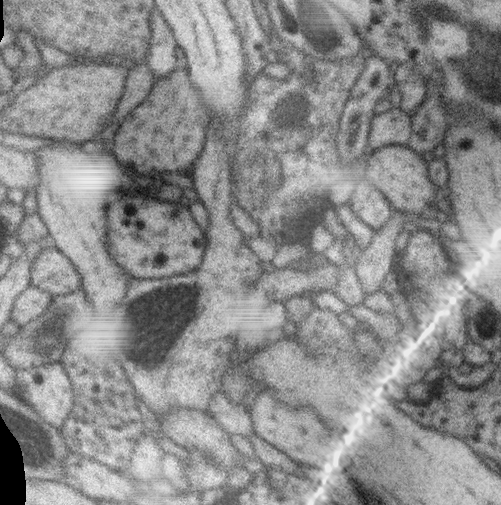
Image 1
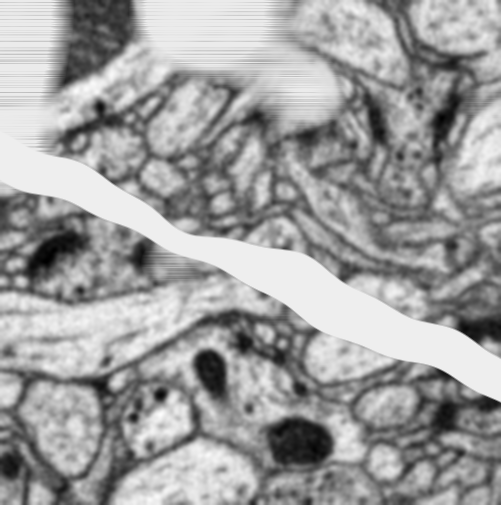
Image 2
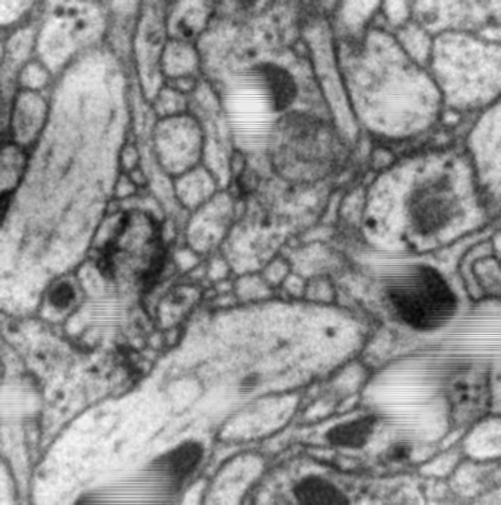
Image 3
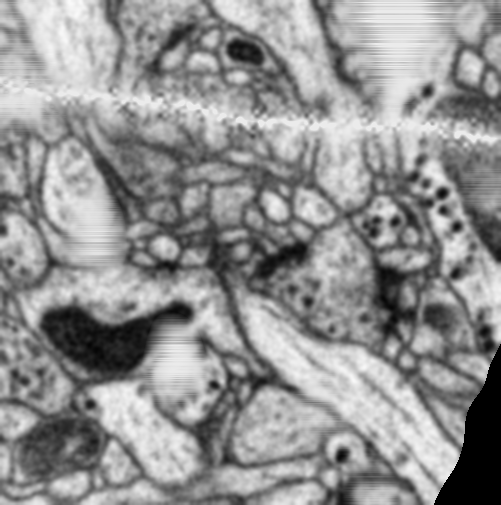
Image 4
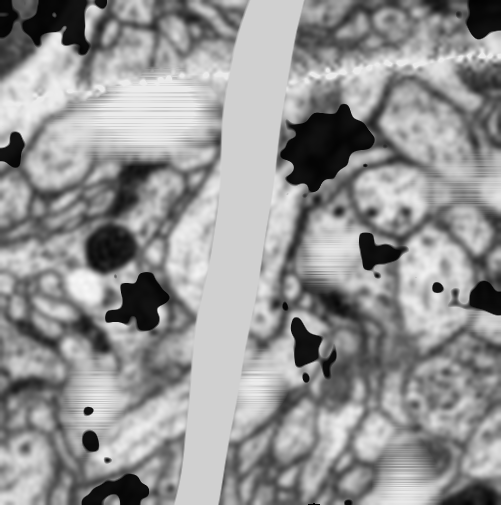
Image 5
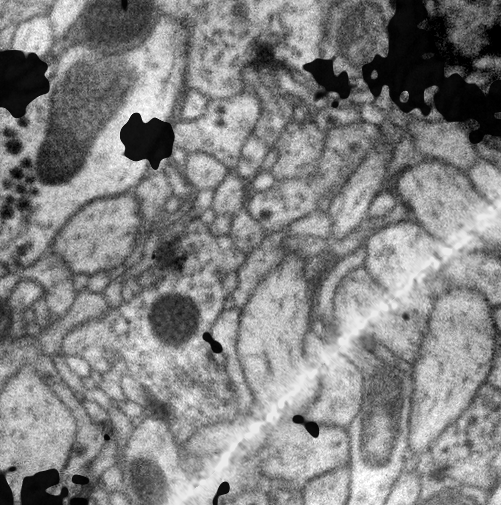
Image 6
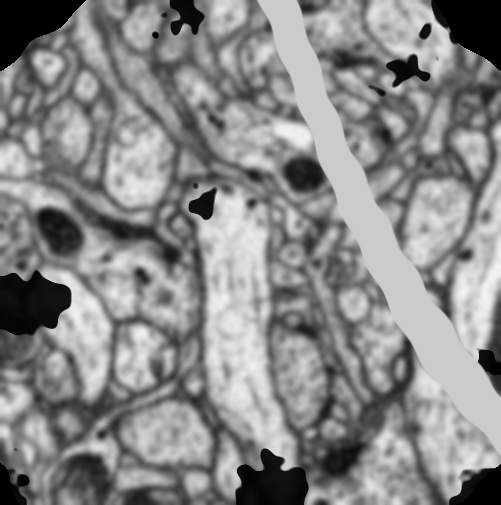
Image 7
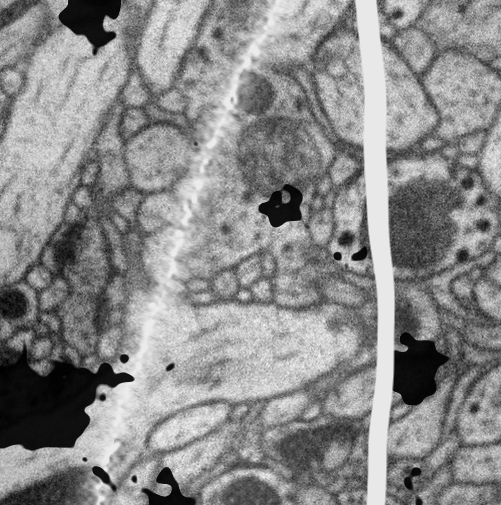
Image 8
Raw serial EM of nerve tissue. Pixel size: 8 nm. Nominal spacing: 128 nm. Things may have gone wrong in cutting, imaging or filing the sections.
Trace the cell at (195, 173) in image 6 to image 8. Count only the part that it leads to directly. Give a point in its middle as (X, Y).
(159, 208)

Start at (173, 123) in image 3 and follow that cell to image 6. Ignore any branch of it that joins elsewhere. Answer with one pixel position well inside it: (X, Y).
(101, 236)

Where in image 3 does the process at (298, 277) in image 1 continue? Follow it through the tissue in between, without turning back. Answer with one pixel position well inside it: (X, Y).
(315, 261)

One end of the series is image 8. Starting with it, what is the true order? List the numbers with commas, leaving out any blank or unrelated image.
8, 3, 1, 4, 2, 7, 5, 6

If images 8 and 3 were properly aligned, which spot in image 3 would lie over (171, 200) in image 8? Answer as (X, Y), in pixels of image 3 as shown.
(206, 179)

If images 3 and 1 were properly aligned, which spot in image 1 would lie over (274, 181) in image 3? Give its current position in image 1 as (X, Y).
(288, 208)

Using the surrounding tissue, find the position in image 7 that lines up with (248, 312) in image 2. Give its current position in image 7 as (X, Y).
(208, 239)

